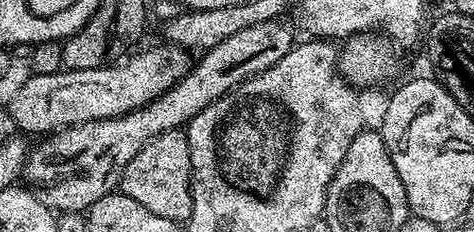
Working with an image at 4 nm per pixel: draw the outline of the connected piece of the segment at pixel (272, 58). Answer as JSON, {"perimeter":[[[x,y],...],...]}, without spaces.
{"perimeter":[[[278,18],[259,22],[259,26],[247,26],[247,30],[239,30],[239,34],[231,34],[231,38],[223,38],[223,42],[219,42],[214,48],[204,49],[202,56],[205,57],[198,64],[196,61],[189,71],[177,83],[171,85],[162,96],[158,96],[156,100],[142,107],[134,108],[132,112],[126,112],[124,116],[114,116],[111,120],[89,120],[86,124],[72,124],[70,128],[62,128],[46,135],[42,139],[45,141],[34,152],[32,149],[26,155],[24,179],[26,181],[29,179],[28,183],[38,193],[43,194],[45,205],[49,208],[58,213],[84,213],[92,204],[99,202],[99,198],[103,198],[120,185],[124,168],[151,138],[167,130],[184,129],[189,121],[193,120],[195,114],[199,114],[199,110],[203,110],[211,102],[230,92],[232,88],[238,88],[244,80],[249,80],[257,73],[267,70],[275,62],[279,62],[283,54],[291,51],[295,43],[294,25],[284,24],[285,22],[284,19]]]}

